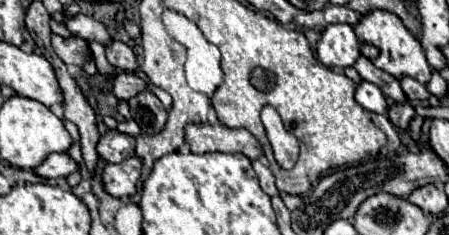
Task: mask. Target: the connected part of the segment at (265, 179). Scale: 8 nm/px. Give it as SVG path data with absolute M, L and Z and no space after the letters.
M258 159L252 161L252 167L254 167L256 175L258 175L258 181L260 181L262 191L268 193L268 195L278 195L278 189L276 189L276 185L274 185L274 175L272 175L272 171L270 171L266 165L262 165Z

